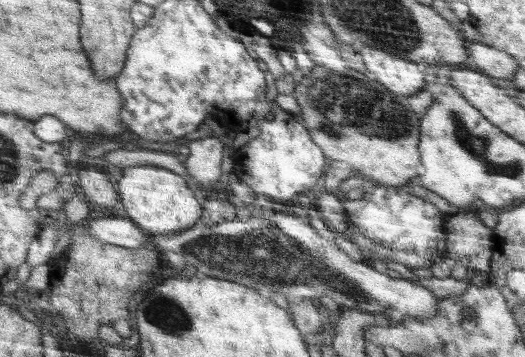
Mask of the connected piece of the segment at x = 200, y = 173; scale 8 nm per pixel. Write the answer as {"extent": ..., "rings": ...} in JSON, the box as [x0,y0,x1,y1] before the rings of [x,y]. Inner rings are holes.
{"extent":[183,137,224,194],"rings":[[[206,137],[202,140],[188,142],[185,146],[188,146],[190,153],[183,165],[192,179],[192,188],[196,191],[198,187],[202,187],[202,189],[208,189],[210,194],[210,188],[214,188],[214,184],[218,182],[218,178],[222,174],[220,172],[220,162],[222,162],[222,156],[224,156],[222,154],[222,142],[218,138]]]}

